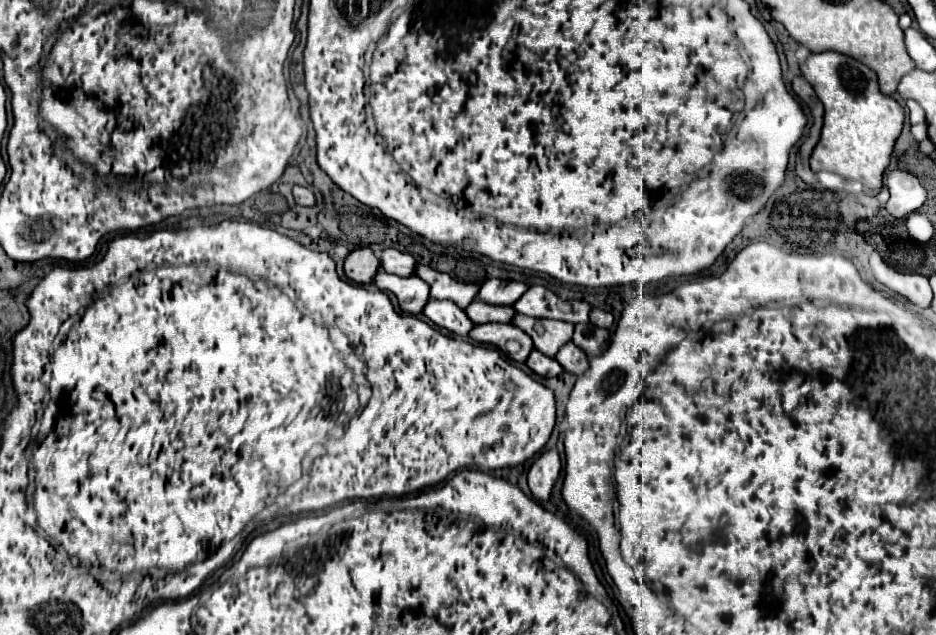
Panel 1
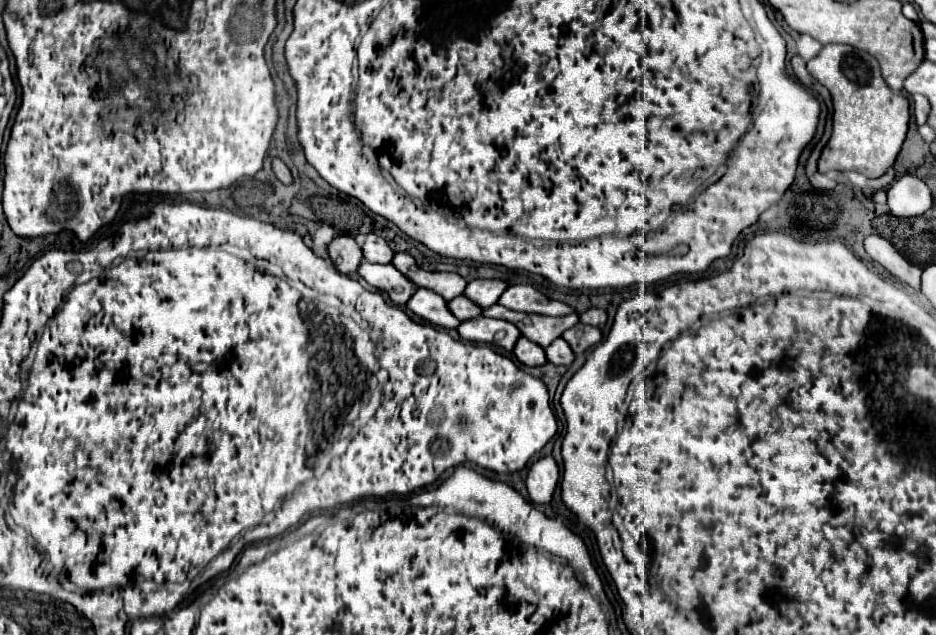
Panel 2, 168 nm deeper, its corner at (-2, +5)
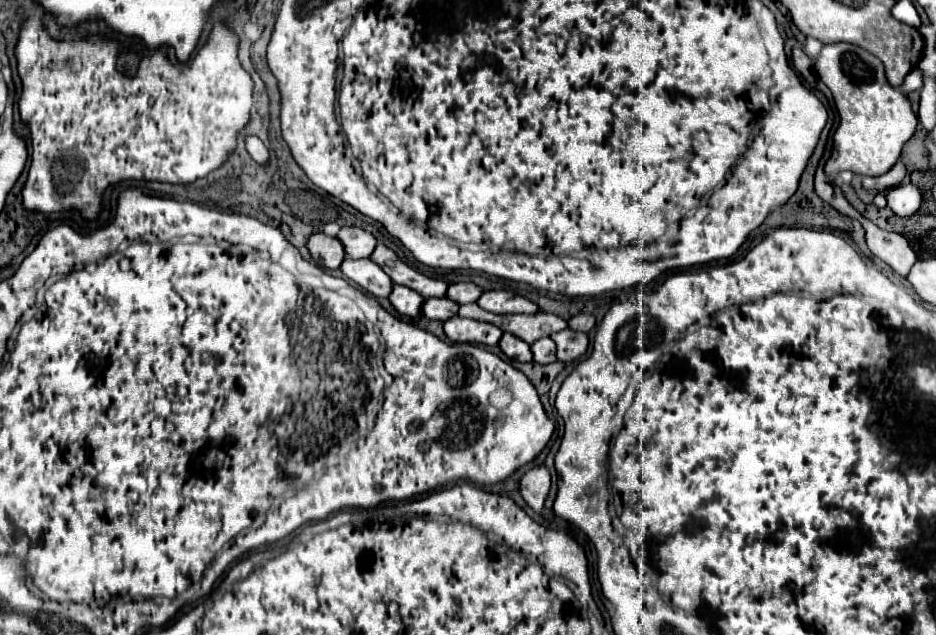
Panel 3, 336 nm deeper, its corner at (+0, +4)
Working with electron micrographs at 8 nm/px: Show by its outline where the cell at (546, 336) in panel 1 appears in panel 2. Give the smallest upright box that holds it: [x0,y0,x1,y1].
[482,305,578,347]

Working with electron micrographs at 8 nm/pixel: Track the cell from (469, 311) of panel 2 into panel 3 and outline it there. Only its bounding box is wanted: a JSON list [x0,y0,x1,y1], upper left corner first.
[422,298,460,322]

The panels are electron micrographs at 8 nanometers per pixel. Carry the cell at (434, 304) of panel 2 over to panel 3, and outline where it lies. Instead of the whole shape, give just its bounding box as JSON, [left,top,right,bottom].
[390,286,424,318]

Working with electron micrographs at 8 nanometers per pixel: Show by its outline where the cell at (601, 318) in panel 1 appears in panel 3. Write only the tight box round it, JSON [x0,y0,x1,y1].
[568,314,596,332]

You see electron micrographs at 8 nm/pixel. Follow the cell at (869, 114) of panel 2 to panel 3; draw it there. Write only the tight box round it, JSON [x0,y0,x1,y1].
[814,44,918,176]

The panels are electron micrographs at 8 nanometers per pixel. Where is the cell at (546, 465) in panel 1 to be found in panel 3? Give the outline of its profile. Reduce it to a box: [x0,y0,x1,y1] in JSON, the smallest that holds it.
[520,464,550,512]

